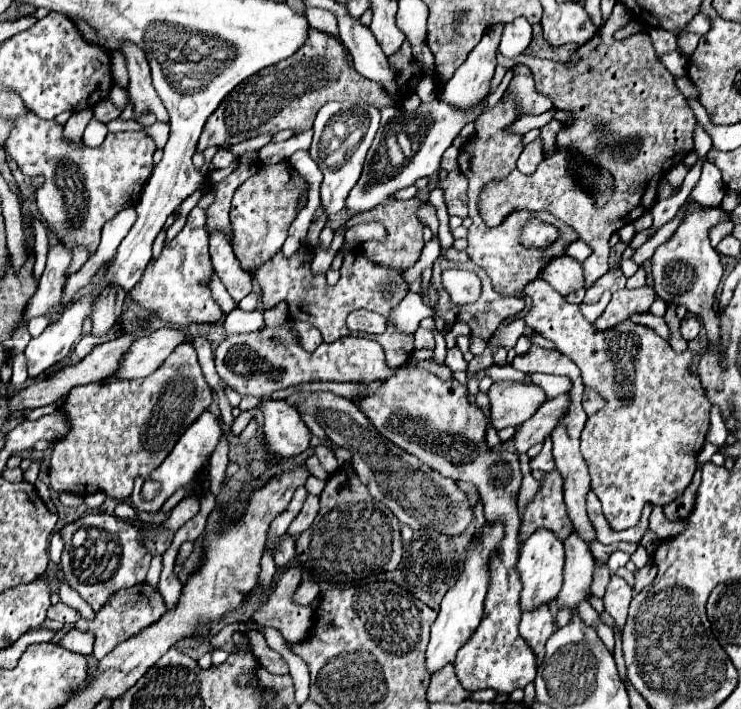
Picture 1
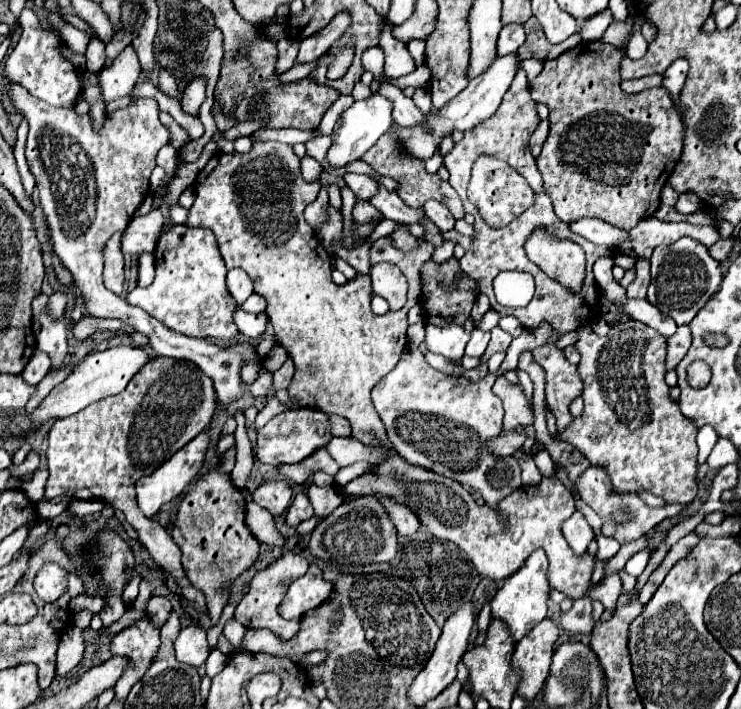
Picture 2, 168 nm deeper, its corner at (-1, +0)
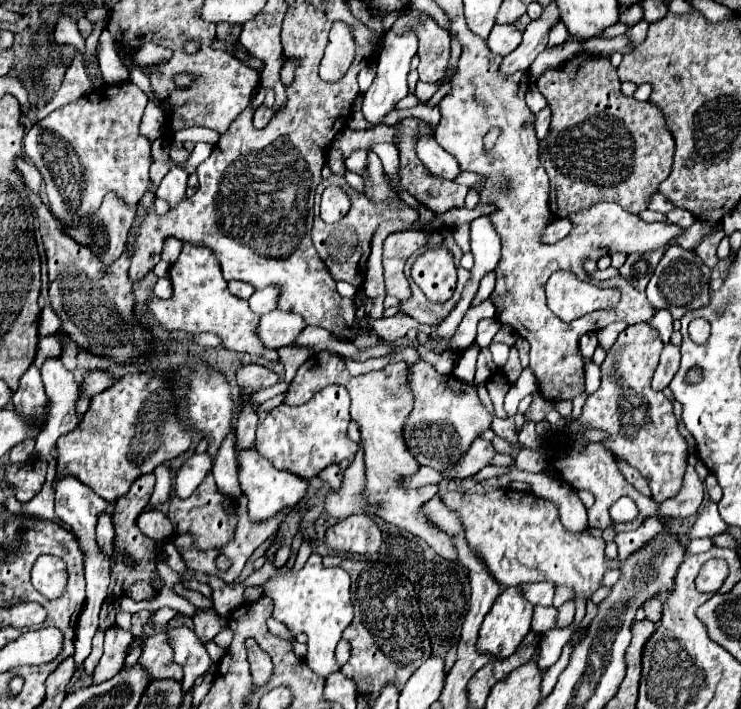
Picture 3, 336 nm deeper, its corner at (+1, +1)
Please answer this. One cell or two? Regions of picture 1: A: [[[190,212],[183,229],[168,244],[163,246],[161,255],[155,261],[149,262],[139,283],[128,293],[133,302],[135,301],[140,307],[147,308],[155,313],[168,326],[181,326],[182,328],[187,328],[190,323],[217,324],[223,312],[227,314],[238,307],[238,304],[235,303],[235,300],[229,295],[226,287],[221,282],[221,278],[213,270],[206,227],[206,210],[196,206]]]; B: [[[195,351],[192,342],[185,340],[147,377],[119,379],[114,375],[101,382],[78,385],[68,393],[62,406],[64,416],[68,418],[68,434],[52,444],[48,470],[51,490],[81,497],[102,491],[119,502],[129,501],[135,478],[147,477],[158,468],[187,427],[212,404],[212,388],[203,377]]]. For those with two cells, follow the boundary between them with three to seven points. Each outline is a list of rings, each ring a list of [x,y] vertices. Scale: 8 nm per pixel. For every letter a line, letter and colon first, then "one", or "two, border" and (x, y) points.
A: two, border (214, 272), (209, 279), (209, 289), (212, 299), (224, 311)
B: one

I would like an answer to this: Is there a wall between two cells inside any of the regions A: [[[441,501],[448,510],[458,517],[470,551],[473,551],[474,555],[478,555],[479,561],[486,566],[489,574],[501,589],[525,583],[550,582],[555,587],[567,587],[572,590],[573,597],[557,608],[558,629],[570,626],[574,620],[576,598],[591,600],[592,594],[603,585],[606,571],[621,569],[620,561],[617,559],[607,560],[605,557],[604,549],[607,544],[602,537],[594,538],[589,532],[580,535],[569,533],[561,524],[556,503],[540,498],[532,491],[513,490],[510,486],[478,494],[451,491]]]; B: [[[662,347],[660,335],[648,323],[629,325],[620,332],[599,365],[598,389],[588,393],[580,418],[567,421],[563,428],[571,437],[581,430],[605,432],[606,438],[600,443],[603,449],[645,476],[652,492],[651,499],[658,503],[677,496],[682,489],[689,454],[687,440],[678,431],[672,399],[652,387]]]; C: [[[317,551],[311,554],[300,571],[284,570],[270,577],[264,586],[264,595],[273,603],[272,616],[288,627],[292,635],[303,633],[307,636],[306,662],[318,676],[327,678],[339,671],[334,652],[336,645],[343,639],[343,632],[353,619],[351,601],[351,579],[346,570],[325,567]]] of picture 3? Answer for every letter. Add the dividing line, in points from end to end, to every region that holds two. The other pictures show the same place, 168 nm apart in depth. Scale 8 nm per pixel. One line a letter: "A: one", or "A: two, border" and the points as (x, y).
A: one
B: one
C: one

